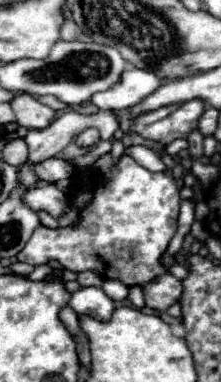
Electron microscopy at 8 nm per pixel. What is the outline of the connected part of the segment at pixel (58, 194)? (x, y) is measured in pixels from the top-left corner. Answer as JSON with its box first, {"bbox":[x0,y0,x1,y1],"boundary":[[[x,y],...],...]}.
{"bbox":[22,182,68,218],"boundary":[[[46,182],[46,184],[38,184],[38,186],[28,188],[22,196],[22,202],[32,210],[46,210],[54,218],[58,218],[66,210],[68,196],[62,190],[58,190],[56,184]]]}

